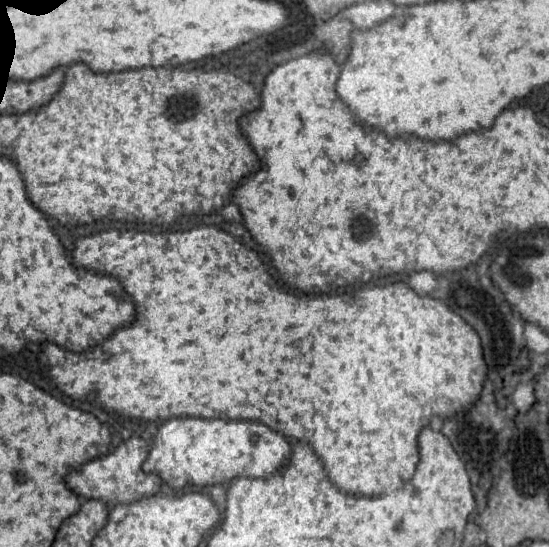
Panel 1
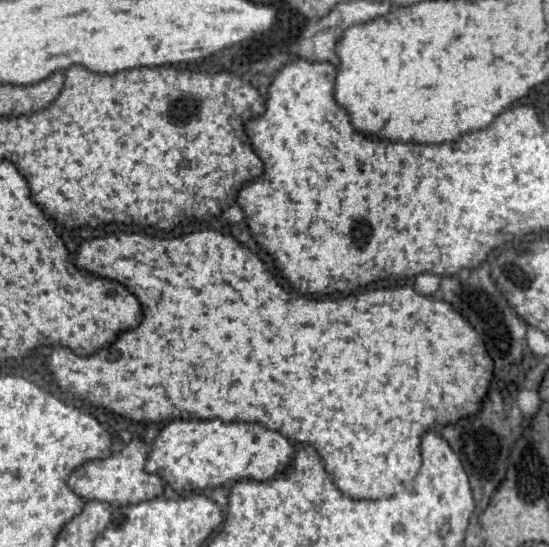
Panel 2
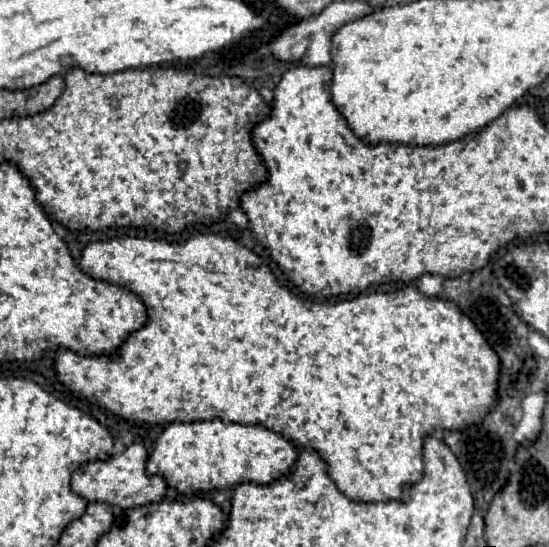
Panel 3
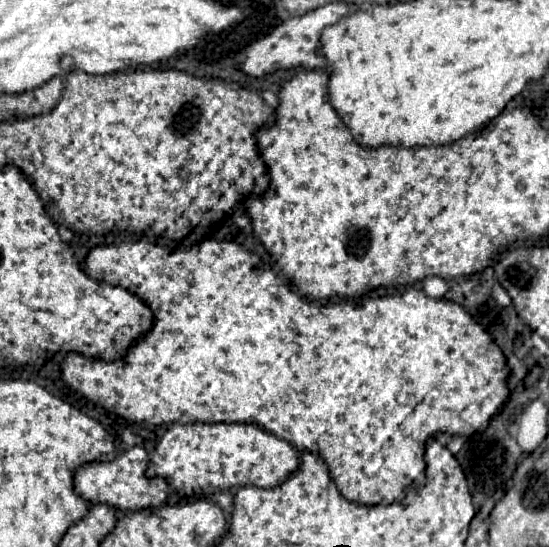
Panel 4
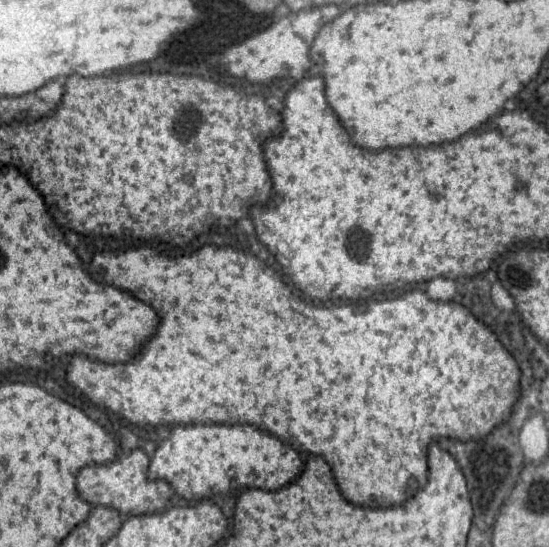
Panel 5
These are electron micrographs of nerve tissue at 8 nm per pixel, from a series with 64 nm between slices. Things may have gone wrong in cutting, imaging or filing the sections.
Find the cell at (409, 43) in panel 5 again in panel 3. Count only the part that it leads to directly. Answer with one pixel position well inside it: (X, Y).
(427, 72)

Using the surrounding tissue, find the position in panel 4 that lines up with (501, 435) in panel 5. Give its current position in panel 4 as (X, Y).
(501, 435)

